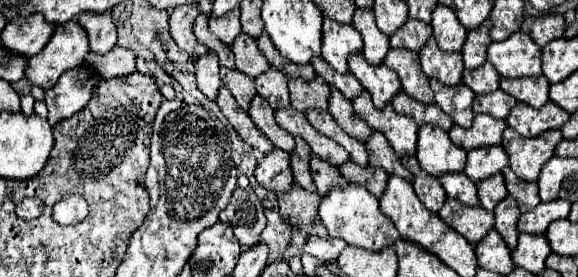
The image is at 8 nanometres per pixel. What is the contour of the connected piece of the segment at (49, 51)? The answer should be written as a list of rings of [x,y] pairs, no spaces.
[[[69,20],[55,28],[51,40],[39,54],[31,56],[25,74],[31,84],[47,90],[49,86],[57,84],[63,72],[81,66],[87,52],[89,38],[83,26],[79,26],[77,20]]]

